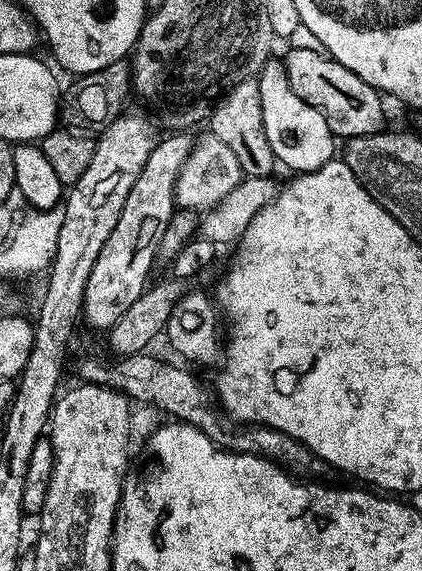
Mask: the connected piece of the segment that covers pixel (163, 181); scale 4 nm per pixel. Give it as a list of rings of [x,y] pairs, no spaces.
[[[171,133],[168,136],[168,139],[160,138],[153,153],[149,153],[149,161],[145,161],[141,177],[137,177],[133,189],[129,189],[121,217],[117,217],[117,225],[113,225],[109,241],[101,245],[93,273],[89,273],[82,318],[87,319],[88,325],[96,327],[100,333],[106,333],[113,325],[117,325],[125,309],[129,309],[129,305],[133,305],[133,301],[137,301],[137,297],[141,297],[147,290],[147,278],[151,275],[151,267],[156,266],[155,258],[161,245],[161,236],[165,234],[165,225],[169,225],[169,217],[173,217],[177,210],[175,182],[190,155],[193,139],[187,133]]]

